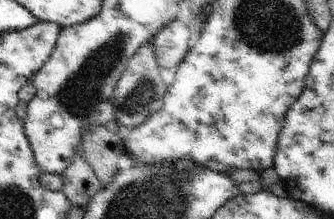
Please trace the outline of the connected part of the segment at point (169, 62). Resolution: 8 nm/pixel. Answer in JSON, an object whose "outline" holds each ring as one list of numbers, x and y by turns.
{"outline":[[178,19,172,20,150,40,156,62,162,68,178,66,188,53,190,29]]}

